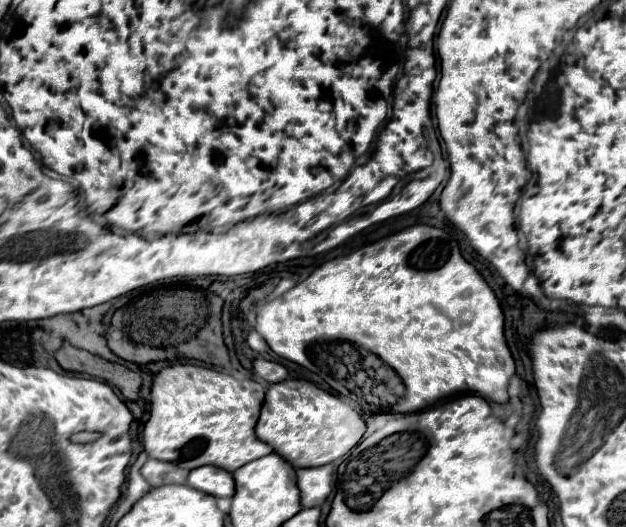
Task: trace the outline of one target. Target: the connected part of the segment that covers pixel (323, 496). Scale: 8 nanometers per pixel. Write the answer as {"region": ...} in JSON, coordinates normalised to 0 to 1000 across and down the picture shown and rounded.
{"region":[[[534,882],[476,890],[476,924],[482,932],[486,962],[511,962],[530,935]]]}

